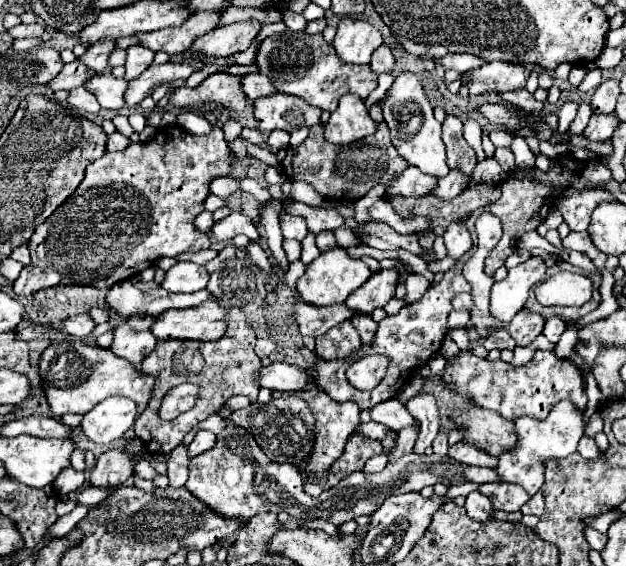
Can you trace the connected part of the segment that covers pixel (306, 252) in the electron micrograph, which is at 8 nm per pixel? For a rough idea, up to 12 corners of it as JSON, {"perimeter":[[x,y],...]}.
{"perimeter":[[315,234],[301,242],[301,262],[307,266],[319,256]]}

